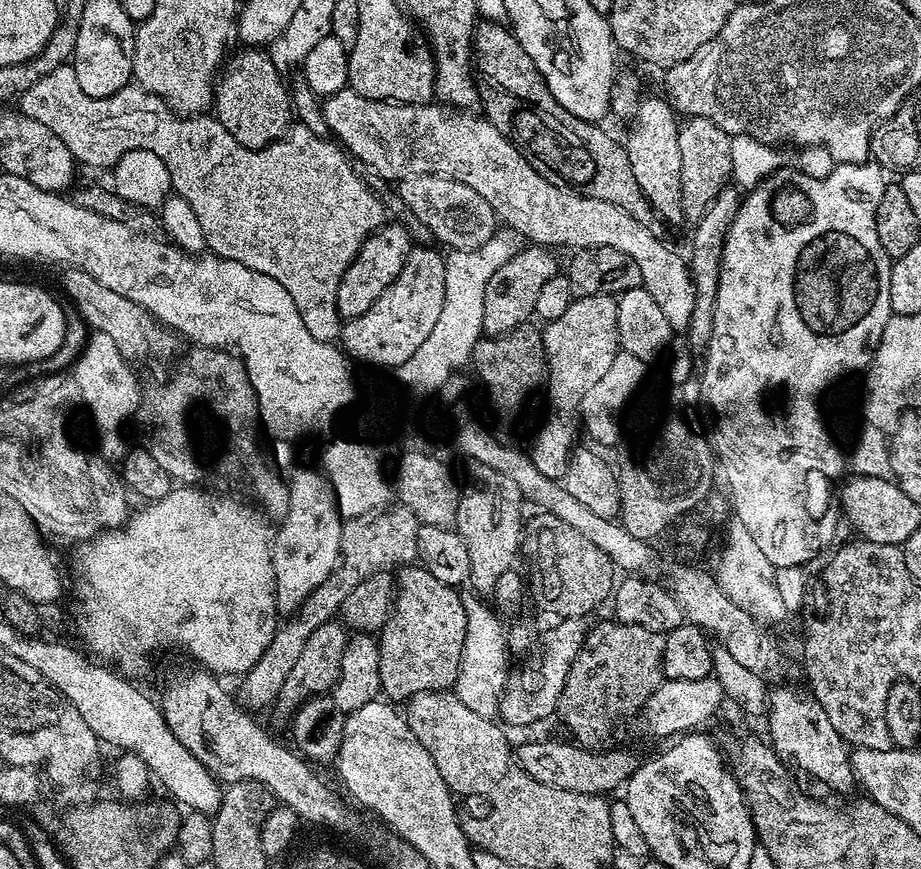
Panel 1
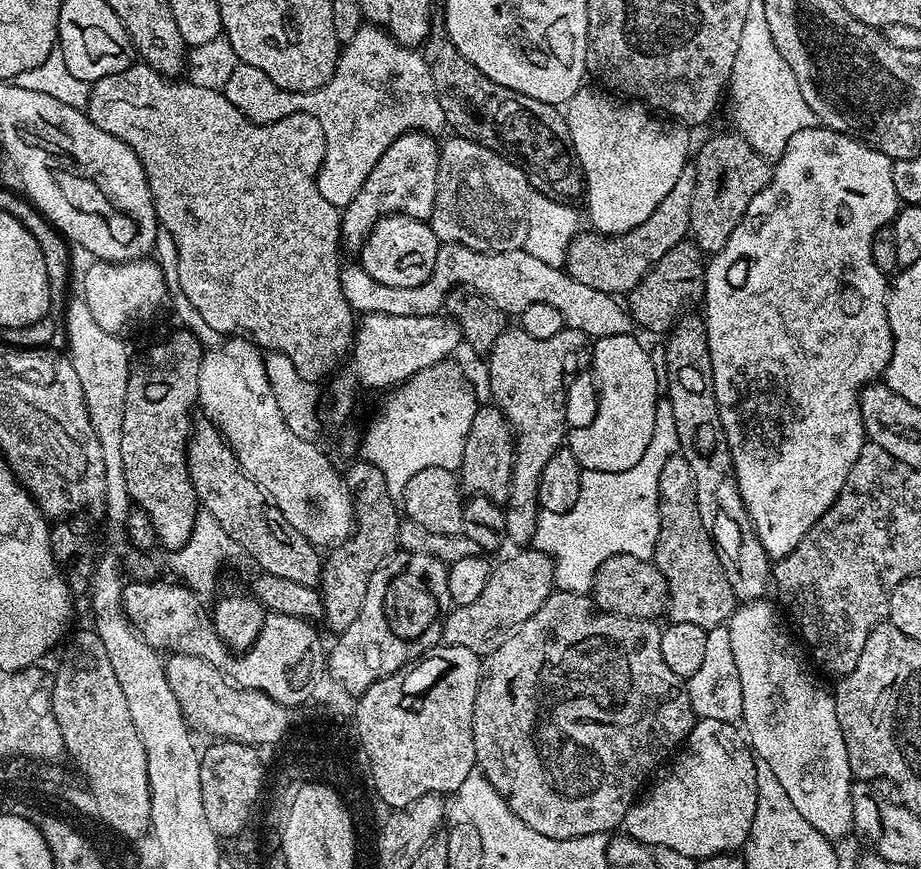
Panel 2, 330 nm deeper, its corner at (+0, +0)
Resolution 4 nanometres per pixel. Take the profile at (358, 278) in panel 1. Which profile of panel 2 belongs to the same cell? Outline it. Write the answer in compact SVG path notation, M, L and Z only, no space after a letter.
M407 132L400 136L378 158L370 178L362 182L362 190L344 207L340 214L340 243L352 254L359 253L368 235L376 229L383 216L409 216L428 222L435 206L439 188L439 158L441 145L435 135L426 132Z

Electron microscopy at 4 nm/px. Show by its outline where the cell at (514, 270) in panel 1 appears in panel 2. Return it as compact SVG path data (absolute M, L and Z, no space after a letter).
M685 167L684 173L674 182L674 190L658 202L654 214L646 218L637 228L631 228L621 236L605 236L595 230L584 230L575 236L568 247L566 271L578 282L591 286L593 290L602 290L613 294L627 294L642 282L642 278L666 254L666 250L678 246L690 232L690 206L694 198L696 185L695 167Z

